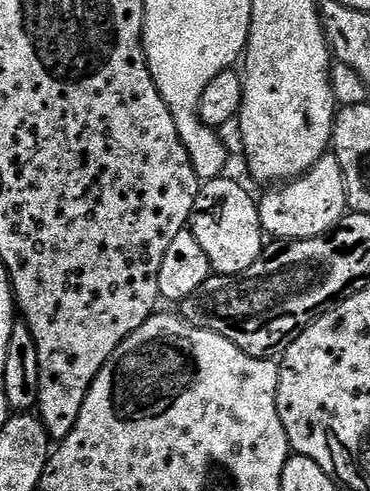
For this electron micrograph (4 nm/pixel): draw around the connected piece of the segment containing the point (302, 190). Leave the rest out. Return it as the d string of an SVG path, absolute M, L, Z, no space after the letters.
M333 152L324 154L323 158L317 160L317 164L313 164L313 168L309 168L309 172L305 172L300 178L293 178L286 184L279 184L268 190L271 191L264 198L260 197L258 199L259 215L261 216L264 235L275 240L322 238L324 234L329 233L339 225L339 221L349 210L345 176L341 172L341 164Z

